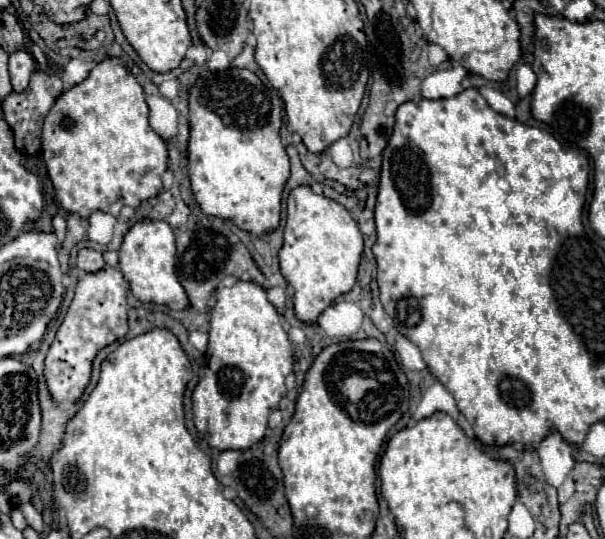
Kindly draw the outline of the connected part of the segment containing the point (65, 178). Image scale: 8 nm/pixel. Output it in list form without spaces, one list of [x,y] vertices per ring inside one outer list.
[[[106,58],[98,62],[86,80],[58,96],[44,120],[42,152],[46,156],[44,162],[48,176],[54,184],[54,190],[58,192],[58,202],[66,212],[76,212],[82,218],[94,210],[118,216],[122,206],[136,208],[142,200],[156,196],[162,190],[162,172],[168,166],[166,144],[148,124],[144,92],[120,58]]]

